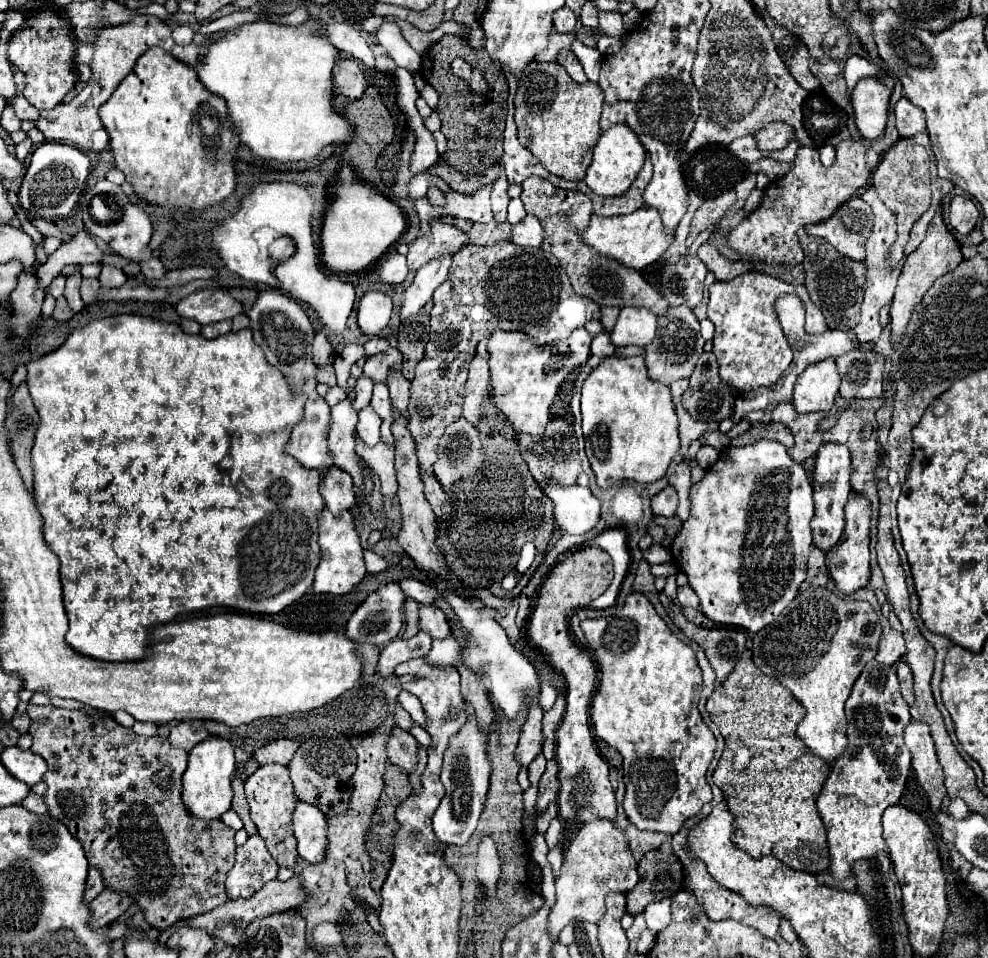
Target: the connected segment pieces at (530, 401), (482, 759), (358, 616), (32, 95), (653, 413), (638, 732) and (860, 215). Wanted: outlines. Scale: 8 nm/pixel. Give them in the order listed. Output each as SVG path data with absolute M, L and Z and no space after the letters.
M584 328L574 330L568 340L544 348L536 348L532 338L524 332L496 330L490 336L488 362L492 376L492 400L516 432L534 436L544 434L546 424L550 422L550 406L556 398L556 390L570 372L580 368L590 358L590 342L592 338Z
M464 704L464 712L466 712L466 722L460 734L456 734L452 742L448 742L448 750L444 752L444 764L440 772L440 780L444 784L444 798L432 816L436 838L444 844L454 844L454 846L466 844L470 836L474 834L480 812L484 808L484 800L488 792L488 778L490 778L488 736L480 732L480 728L476 726L472 706Z
M396 582L392 586L380 586L370 594L350 616L346 624L346 634L354 642L370 642L376 646L386 646L396 638L404 626L402 604L406 594Z
M44 4L42 8L34 8L32 14L20 26L20 30L14 32L14 36L12 36L10 44L8 44L8 60L10 60L10 64L26 76L24 96L38 110L50 110L50 108L54 108L74 88L74 84L78 80L76 60L74 58L76 58L76 42L72 38L72 24L70 24L70 20L66 20L60 14L58 8L48 6L48 4Z
M608 356L590 372L582 386L582 430L586 456L602 490L620 480L650 484L664 478L680 450L670 388L648 378L642 356Z
M632 592L626 598L626 604L618 614L584 620L580 626L584 630L592 660L600 670L600 686L592 698L590 710L592 728L624 758L622 770L626 784L626 816L640 830L676 834L682 828L684 820L696 816L700 808L712 800L712 790L706 782L706 770L716 748L716 738L698 712L702 670L696 662L696 654L688 644L672 634L672 630L656 614L648 598L638 592Z
M854 196L848 202L844 202L828 220L806 226L806 230L812 236L824 238L842 256L848 256L856 262L864 262L866 260L864 244L872 232L872 224L874 224L872 208L860 196Z

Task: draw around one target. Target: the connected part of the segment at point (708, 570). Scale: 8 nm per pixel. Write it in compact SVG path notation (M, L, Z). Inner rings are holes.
M758 440L750 446L730 448L706 470L700 482L692 484L690 518L672 540L672 560L686 572L692 590L700 598L700 610L710 620L740 626L756 634L780 616L806 578L806 562L812 546L812 516L814 500L806 470L788 456L782 444L774 440Z

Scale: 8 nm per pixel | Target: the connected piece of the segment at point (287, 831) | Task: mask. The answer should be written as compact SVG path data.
M264 764L246 780L246 798L250 804L250 816L258 828L258 834L264 838L266 848L278 866L294 868L296 858L296 838L292 830L292 810L296 806L296 796L292 788L292 780L288 776L288 768L280 764Z

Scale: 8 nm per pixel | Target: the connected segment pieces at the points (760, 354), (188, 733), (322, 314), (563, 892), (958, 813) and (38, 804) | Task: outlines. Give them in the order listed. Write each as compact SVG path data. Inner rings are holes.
M748 272L730 282L714 282L708 288L706 316L716 328L712 352L716 354L722 382L736 392L752 392L760 386L772 386L792 362L792 348L774 310L774 302L784 294L796 294L802 300L806 310L806 334L822 334L828 330L824 314L812 304L806 286L792 286L766 274Z
M188 720L188 722L180 722L178 726L174 726L168 738L172 746L180 746L182 750L192 750L198 742L204 742L208 738L208 732L202 720Z
M290 182L258 184L250 196L244 198L242 208L230 216L214 234L214 246L224 260L226 268L250 282L260 282L270 288L282 290L292 298L310 304L326 334L340 334L346 328L346 320L354 306L354 286L340 280L340 276L330 274L318 260L316 246L312 240L312 198L304 186ZM288 236L296 244L294 256L282 264L274 264L268 256L268 246L272 240Z
M594 820L584 824L580 832L570 842L570 848L564 856L562 874L556 880L556 904L548 916L550 938L556 942L560 930L570 920L580 919L597 924L604 916L604 898L610 892L630 892L638 882L636 860L626 844L624 832L608 820Z
M954 798L948 804L948 812L952 818L966 818L968 816L968 806L964 806L962 798Z
M34 792L22 802L22 806L24 806L26 810L30 810L30 812L36 812L36 814L44 814L44 812L48 812L48 806L46 806L44 798L38 796L38 794L34 794Z

